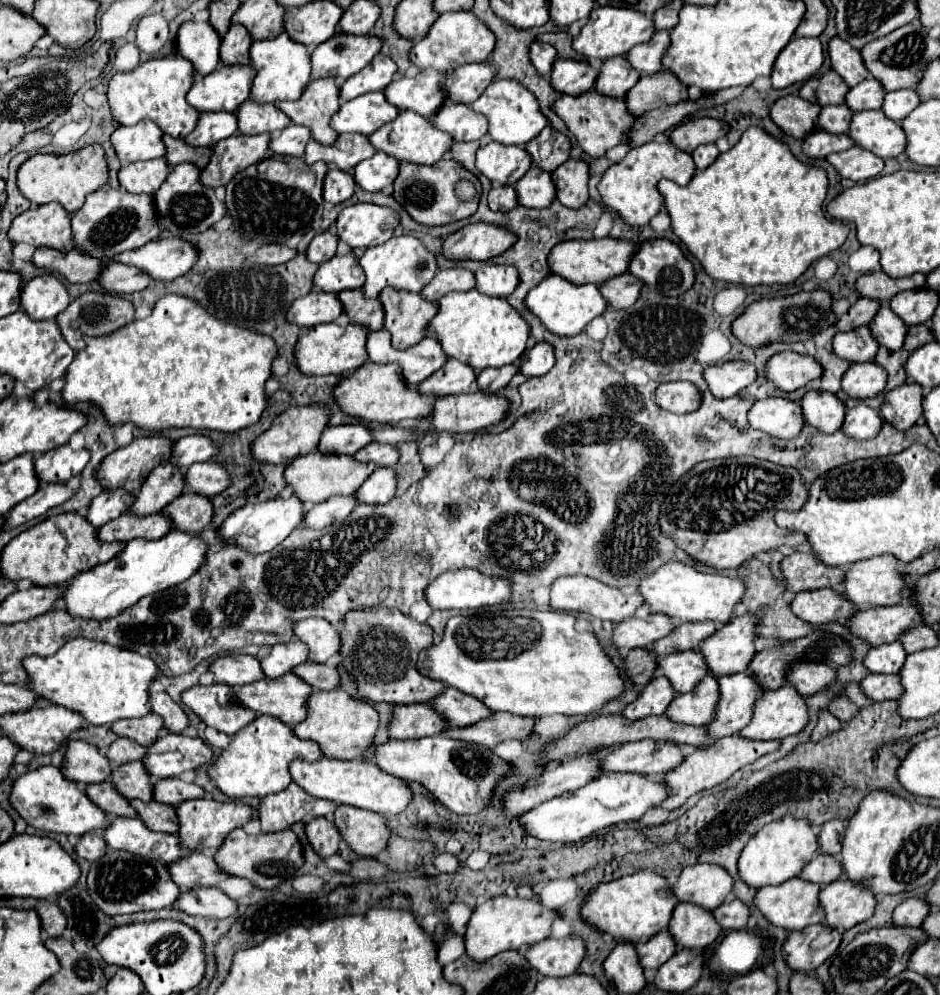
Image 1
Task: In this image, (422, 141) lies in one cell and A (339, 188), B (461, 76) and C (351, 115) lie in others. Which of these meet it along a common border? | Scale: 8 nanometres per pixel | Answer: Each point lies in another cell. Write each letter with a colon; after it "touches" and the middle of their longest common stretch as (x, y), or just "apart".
A: apart
B: apart
C: touches (384, 124)

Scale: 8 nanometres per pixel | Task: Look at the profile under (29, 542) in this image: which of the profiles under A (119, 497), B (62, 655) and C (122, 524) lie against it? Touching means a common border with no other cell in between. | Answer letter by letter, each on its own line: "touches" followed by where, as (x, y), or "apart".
A: touches (90, 523)
B: apart
C: touches (106, 541)

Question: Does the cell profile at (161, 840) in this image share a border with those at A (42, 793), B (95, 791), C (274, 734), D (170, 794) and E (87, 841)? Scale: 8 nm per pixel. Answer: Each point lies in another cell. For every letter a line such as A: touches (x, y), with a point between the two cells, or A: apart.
A: touches (108, 824)
B: touches (124, 816)
C: apart
D: apart
E: touches (104, 840)

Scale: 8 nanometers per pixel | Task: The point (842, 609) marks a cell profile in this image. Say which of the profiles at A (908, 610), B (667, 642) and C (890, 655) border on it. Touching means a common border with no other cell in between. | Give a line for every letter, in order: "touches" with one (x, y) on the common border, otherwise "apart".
A: touches (850, 616)
B: apart
C: apart

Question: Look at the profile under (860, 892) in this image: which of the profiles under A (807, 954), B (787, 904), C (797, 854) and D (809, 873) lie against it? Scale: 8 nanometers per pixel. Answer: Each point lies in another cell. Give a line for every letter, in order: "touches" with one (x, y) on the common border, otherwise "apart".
A: touches (833, 928)
B: touches (820, 905)
C: apart
D: touches (832, 881)

